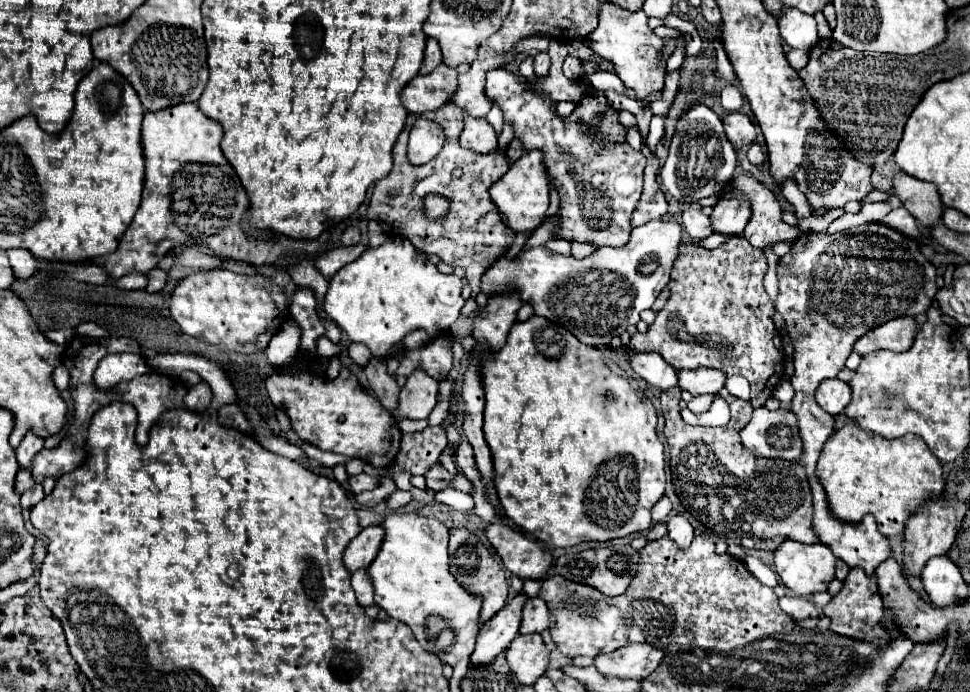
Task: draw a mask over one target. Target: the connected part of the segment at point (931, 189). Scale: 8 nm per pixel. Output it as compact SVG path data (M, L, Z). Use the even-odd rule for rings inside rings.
M899 171L893 177L893 189L895 195L901 199L903 207L925 227L931 227L939 223L943 203L939 199L939 193L933 183L925 183L921 179L915 179L903 171Z

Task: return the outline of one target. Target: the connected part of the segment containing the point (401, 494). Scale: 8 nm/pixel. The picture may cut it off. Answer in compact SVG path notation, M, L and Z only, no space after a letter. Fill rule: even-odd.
M397 489L397 491L393 491L391 495L387 495L387 505L389 505L389 509L399 509L399 507L407 505L409 501L411 501L409 491L401 491L401 489Z

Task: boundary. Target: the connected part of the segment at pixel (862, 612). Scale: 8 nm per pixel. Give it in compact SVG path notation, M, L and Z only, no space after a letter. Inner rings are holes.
M853 567L843 581L843 589L823 607L823 615L831 617L831 629L839 635L847 635L853 639L863 639L863 641L873 641L879 645L889 643L889 635L881 627L883 619L883 601L877 589L877 579L875 575L867 575L863 569Z

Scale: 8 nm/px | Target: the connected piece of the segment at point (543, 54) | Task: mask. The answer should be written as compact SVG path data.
M539 51L533 55L533 67L535 67L535 75L537 77L545 77L549 73L551 67L551 57L547 51Z

